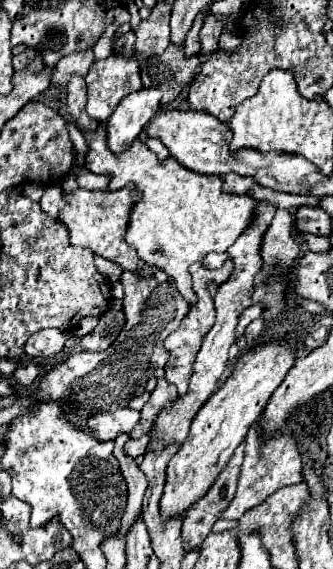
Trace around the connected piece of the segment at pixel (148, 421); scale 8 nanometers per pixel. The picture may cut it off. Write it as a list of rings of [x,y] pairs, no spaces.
[[[159,379],[157,381],[157,387],[155,391],[151,393],[151,399],[143,405],[141,409],[141,421],[139,425],[129,433],[133,439],[139,439],[141,435],[147,435],[151,425],[155,423],[157,415],[163,411],[163,409],[169,409],[175,401],[179,399],[179,393],[173,385],[169,385],[165,379]]]

